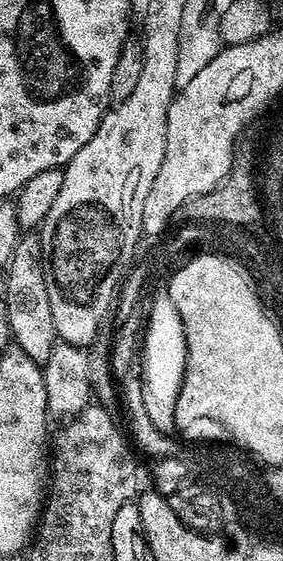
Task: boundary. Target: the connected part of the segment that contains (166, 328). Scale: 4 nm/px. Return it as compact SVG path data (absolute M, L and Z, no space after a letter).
M160 296L152 317L148 341L143 349L143 403L158 432L163 435L174 435L177 427L175 413L177 412L177 396L181 392L183 373L187 367L187 341L185 328L173 300Z

